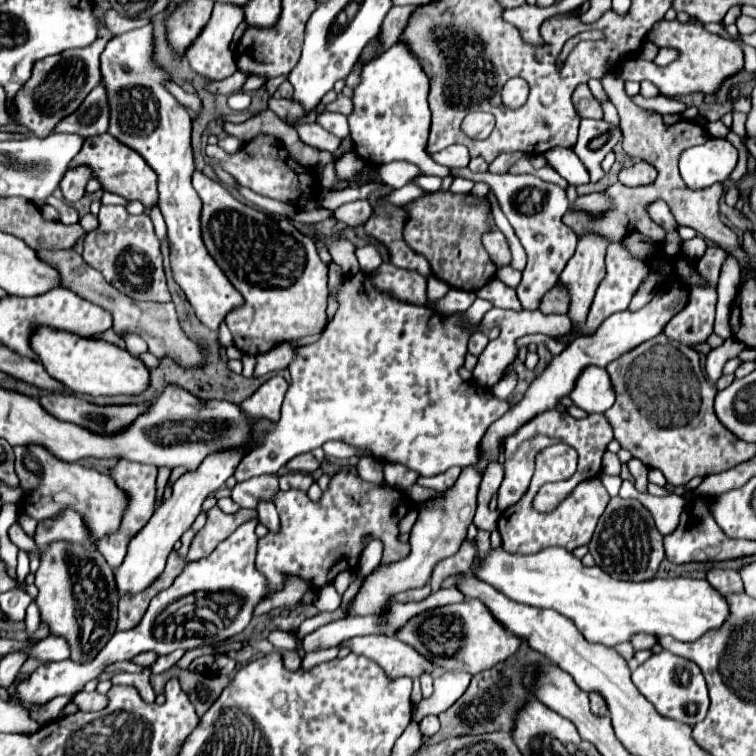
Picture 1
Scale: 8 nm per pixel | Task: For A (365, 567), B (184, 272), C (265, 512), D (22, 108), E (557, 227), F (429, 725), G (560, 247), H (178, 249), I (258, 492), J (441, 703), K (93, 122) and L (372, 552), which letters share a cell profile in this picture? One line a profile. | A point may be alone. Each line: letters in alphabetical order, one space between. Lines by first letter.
A L
B H
C
D
E G
F
I
J
K

